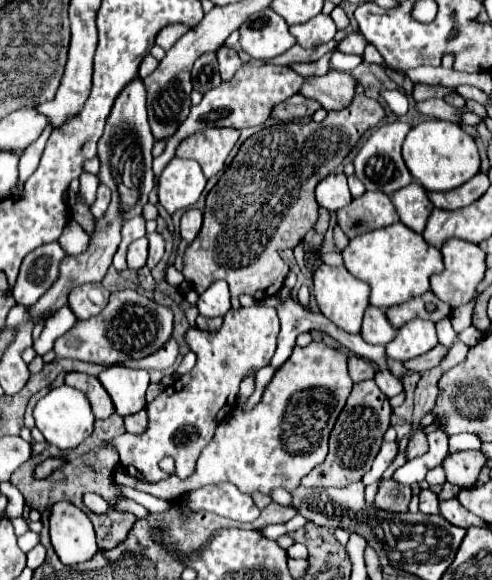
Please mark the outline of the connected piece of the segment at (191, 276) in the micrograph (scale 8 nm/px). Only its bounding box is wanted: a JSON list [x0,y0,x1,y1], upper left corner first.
[183,95,385,299]

